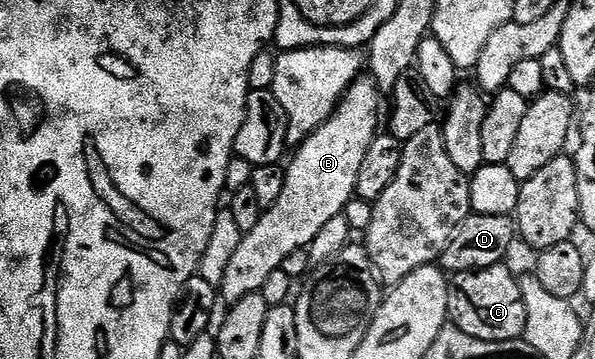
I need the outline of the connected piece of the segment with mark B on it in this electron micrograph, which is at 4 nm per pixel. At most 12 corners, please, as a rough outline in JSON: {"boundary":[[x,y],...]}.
{"boundary":[[359,76],[294,150],[285,187],[243,234],[222,300],[260,292],[355,196],[381,129]]}

